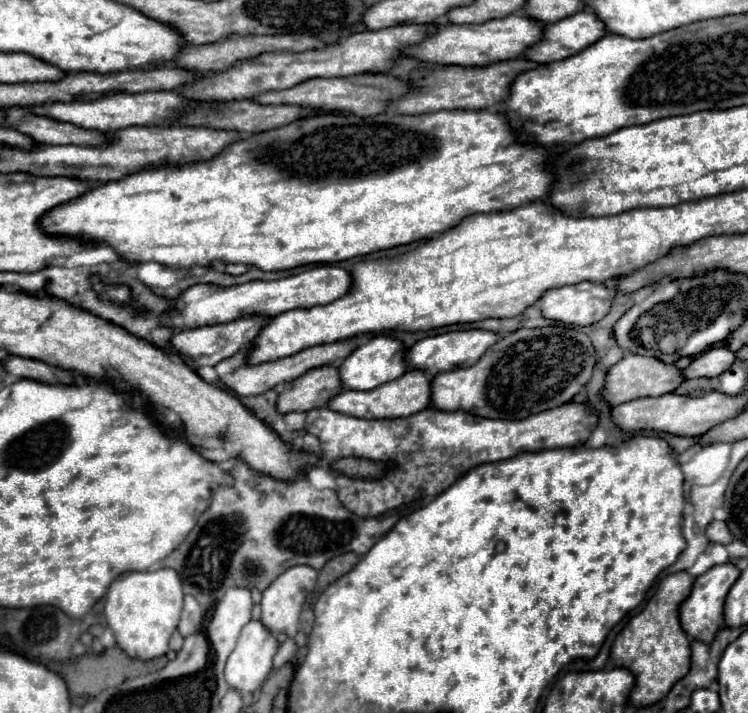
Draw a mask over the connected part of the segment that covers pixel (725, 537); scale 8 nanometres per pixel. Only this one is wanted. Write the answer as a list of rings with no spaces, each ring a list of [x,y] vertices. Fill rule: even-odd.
[[[710,522],[706,528],[706,538],[716,544],[730,544],[732,534],[728,534],[728,528],[724,522]]]

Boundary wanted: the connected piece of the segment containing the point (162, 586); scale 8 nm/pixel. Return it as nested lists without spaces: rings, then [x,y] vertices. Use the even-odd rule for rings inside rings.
[[[160,568],[156,572],[130,572],[112,582],[106,594],[104,616],[108,628],[116,636],[116,644],[138,660],[154,660],[168,652],[168,640],[174,634],[182,612],[182,586],[172,568]]]

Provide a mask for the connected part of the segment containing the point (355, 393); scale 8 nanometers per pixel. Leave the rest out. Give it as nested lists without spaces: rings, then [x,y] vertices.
[[[408,370],[400,378],[386,382],[384,386],[378,386],[374,390],[342,390],[338,396],[334,396],[328,402],[328,408],[346,416],[356,416],[356,418],[402,418],[402,416],[412,416],[424,408],[430,406],[430,376],[426,376],[422,370]]]

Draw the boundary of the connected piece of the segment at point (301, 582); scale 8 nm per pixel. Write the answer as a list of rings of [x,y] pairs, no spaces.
[[[292,566],[262,594],[262,624],[266,630],[284,632],[290,638],[298,632],[298,616],[302,604],[316,584],[318,572],[310,566]]]

